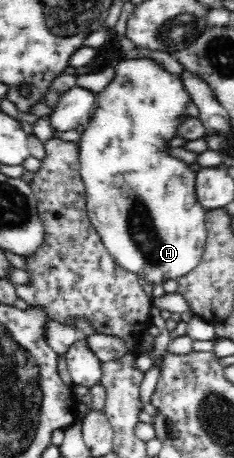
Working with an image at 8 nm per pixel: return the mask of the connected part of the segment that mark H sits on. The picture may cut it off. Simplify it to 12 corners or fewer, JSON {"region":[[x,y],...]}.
{"region":[[118,62],[79,140],[88,216],[156,287],[207,243],[195,174],[166,153],[190,100]]}

